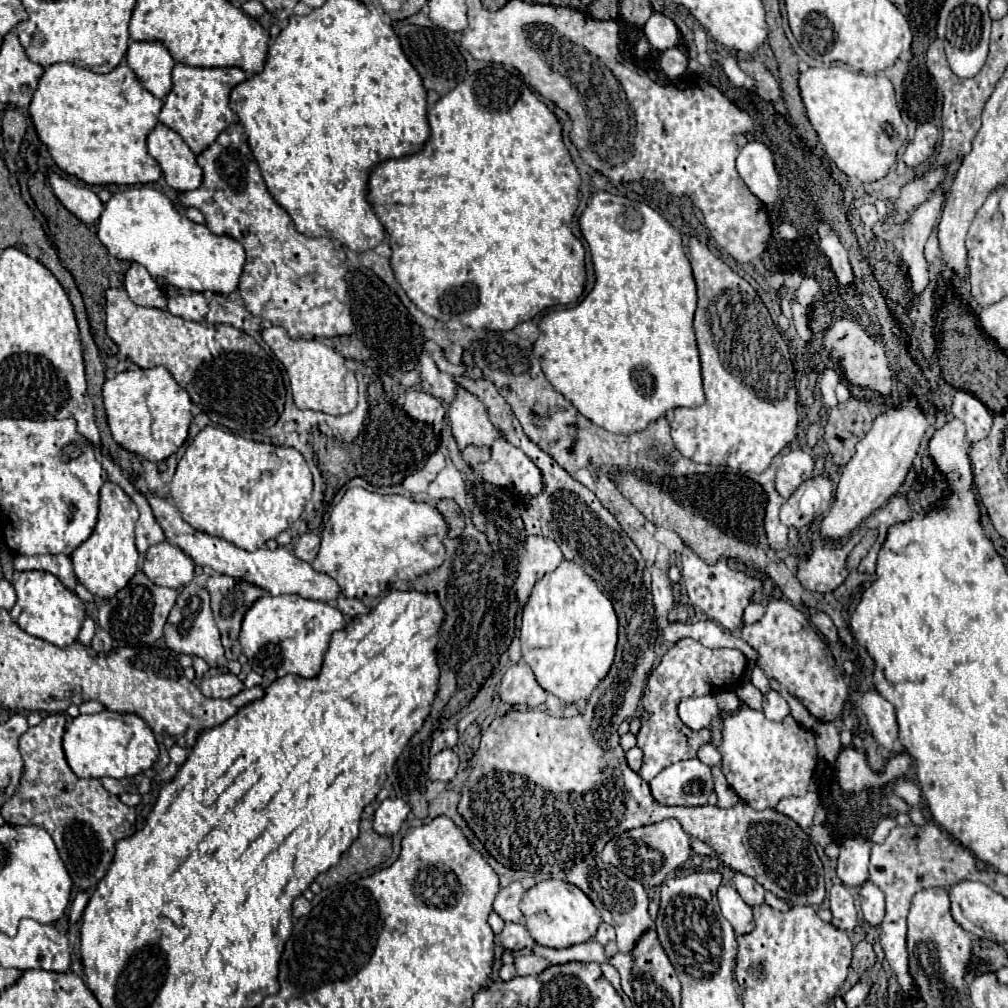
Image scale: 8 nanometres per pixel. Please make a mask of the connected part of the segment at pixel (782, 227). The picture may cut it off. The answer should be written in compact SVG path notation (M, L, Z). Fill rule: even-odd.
M782 222L782 224L778 224L776 226L776 232L778 232L778 236L780 236L780 240L784 240L784 242L792 242L792 240L796 240L796 230L788 224L788 222Z

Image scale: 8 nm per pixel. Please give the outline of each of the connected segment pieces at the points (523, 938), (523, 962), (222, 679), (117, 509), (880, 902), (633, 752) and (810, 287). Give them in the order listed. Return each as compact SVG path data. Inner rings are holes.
M508 922L500 934L500 944L506 950L522 950L522 948L532 948L536 942L524 924Z
M534 954L514 958L514 968L516 968L518 976L538 976L546 966L550 966L550 962L540 956L534 956Z
M224 672L212 678L204 678L200 690L206 698L230 698L236 696L240 690L244 690L244 684L238 680L238 676Z
M104 482L100 488L100 514L98 524L88 540L72 552L76 580L98 598L112 598L138 570L140 554L134 544L134 524L138 520L136 504L114 482Z
M866 880L860 886L860 904L862 904L862 916L870 926L880 926L884 920L884 892Z
M634 746L634 748L630 748L630 750L626 752L626 762L628 762L628 766L630 766L634 772L640 770L640 766L642 766L642 752L640 752L638 746Z
M804 276L802 286L796 290L796 300L798 300L802 306L810 306L810 304L814 302L816 294L820 292L818 286L820 286L820 284L818 284L818 280L816 280L814 276Z

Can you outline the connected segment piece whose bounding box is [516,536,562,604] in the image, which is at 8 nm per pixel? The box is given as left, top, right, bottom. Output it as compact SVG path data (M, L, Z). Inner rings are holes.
M528 536L526 556L520 562L518 578L516 578L516 598L526 604L534 584L548 572L556 570L562 562L562 552L558 544L550 538Z

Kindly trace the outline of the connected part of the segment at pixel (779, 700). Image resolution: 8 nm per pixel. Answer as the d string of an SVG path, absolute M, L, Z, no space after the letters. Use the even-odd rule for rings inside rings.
M770 690L764 696L764 714L766 714L768 720L774 720L774 722L780 722L790 714L786 700L776 690Z

